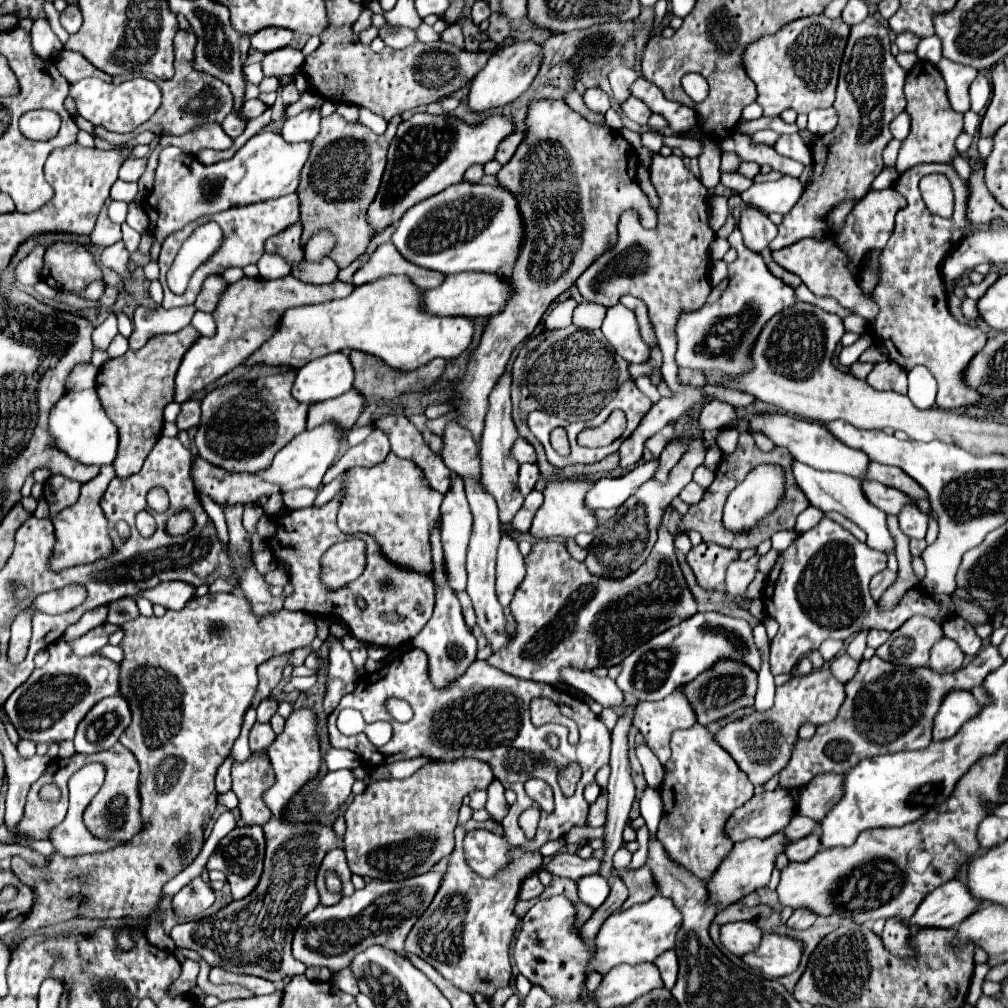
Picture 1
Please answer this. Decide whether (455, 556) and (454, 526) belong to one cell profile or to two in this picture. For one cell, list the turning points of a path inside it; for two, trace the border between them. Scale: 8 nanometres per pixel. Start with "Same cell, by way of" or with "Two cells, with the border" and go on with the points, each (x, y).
Same cell, by way of (455, 541)

